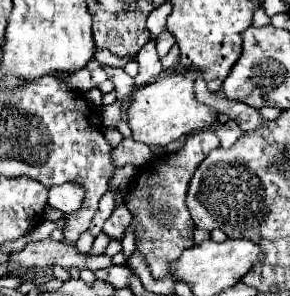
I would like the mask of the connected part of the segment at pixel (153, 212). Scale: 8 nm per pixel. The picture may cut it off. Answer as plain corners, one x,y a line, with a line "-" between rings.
199,131
199,133
191,133
187,135
187,145
177,151
177,153
165,153
165,155
159,155
155,159
151,159
149,163
145,163
143,167
137,169
133,181
129,183
129,191
131,191
131,199
125,203
127,209
133,213
137,225
135,225
135,237
137,237
137,249
141,251
141,255
145,257
149,269
151,269
151,275
153,279
163,279
169,275
169,265
171,261
175,261
183,249
187,247
193,247
193,219
191,219
191,213
185,205
185,195
187,195
187,187
189,187
189,181
197,169
197,165
211,153
211,149
219,147
219,141
217,141
217,135
213,131

